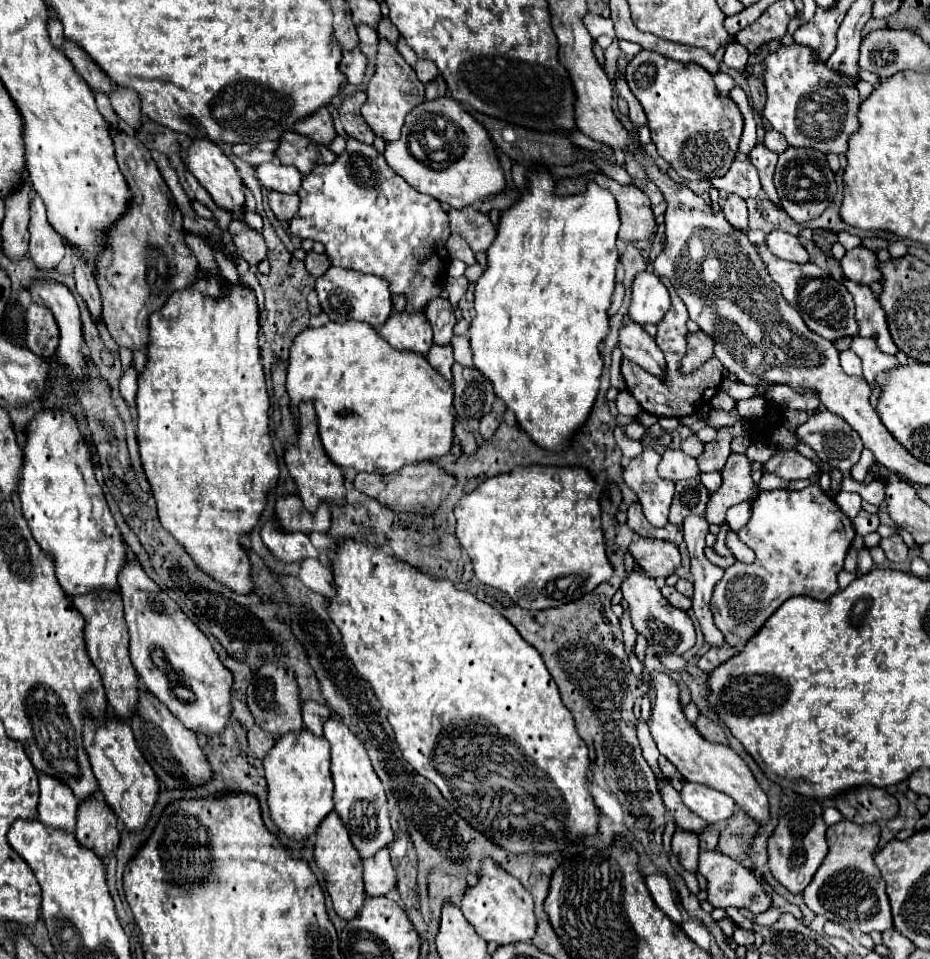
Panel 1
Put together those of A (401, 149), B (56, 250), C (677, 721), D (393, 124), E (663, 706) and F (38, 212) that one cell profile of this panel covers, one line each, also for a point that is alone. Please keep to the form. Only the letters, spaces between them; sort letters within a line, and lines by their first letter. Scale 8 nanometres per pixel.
A
B F
C E
D

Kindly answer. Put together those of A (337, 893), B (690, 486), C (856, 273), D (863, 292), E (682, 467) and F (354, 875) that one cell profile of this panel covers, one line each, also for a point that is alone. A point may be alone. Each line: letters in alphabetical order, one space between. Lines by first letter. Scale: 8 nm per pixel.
A F
B
C
D
E

